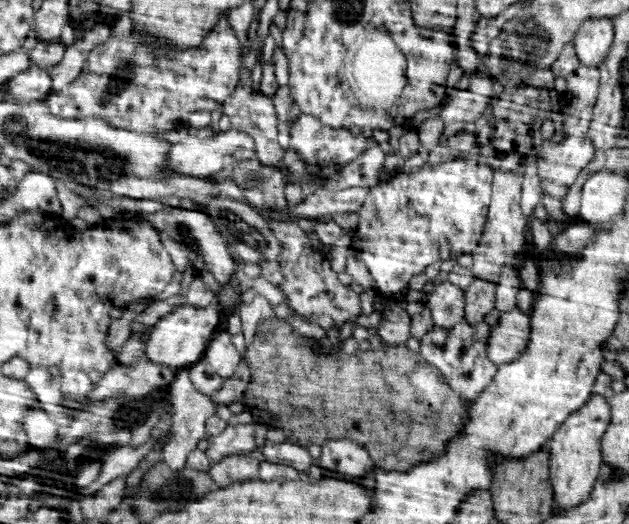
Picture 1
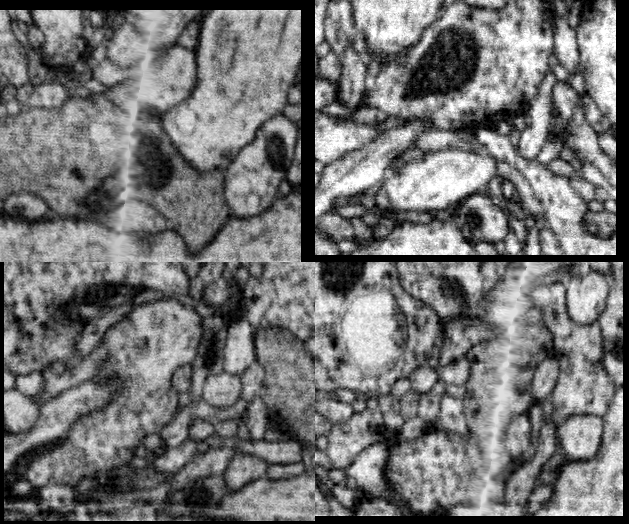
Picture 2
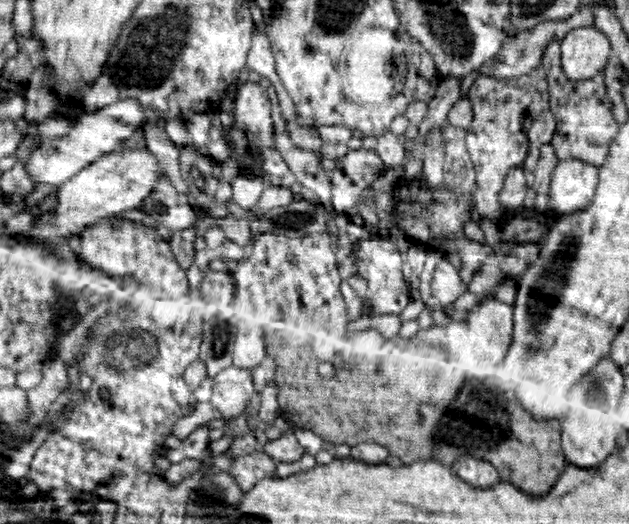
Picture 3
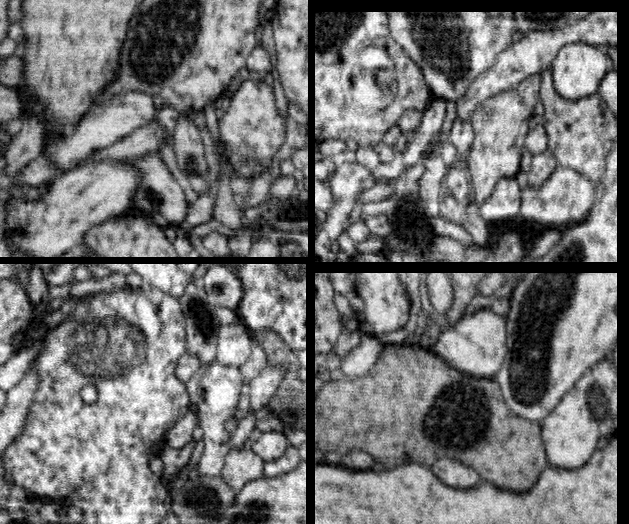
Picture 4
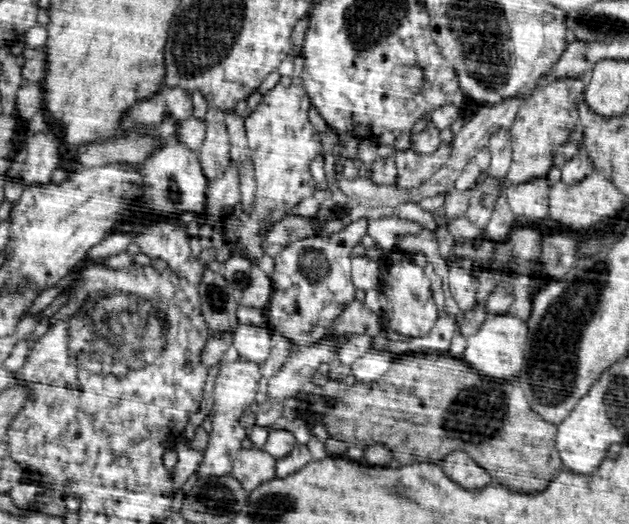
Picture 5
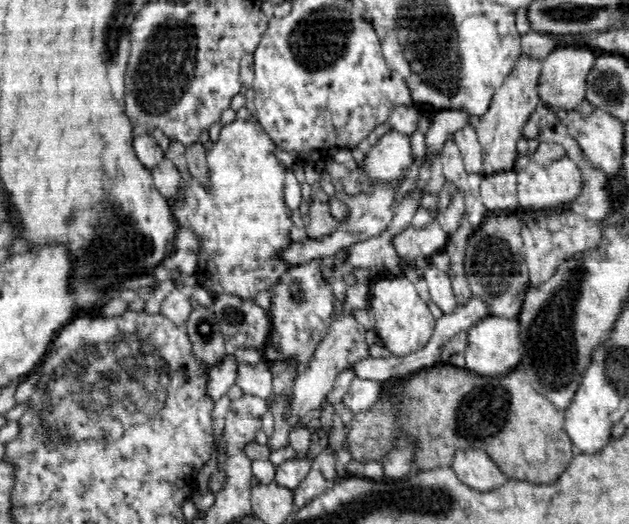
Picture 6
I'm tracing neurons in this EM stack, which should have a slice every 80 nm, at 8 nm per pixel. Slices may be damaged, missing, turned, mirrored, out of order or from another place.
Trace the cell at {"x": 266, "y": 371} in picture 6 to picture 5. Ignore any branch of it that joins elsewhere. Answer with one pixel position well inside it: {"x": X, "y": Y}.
{"x": 253, "y": 343}

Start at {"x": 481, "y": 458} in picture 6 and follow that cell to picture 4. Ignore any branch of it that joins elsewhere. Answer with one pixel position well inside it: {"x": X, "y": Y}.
{"x": 456, "y": 474}

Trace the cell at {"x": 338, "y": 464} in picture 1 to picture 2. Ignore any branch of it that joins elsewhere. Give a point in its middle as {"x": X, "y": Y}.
{"x": 31, "y": 208}

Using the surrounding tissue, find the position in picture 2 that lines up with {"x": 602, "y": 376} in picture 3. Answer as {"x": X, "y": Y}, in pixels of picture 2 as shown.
{"x": 283, "y": 119}

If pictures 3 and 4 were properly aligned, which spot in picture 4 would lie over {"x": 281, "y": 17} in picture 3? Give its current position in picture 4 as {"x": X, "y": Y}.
{"x": 282, "y": 14}

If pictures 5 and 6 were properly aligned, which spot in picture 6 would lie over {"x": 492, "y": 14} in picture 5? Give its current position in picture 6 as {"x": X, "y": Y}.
{"x": 438, "y": 20}

